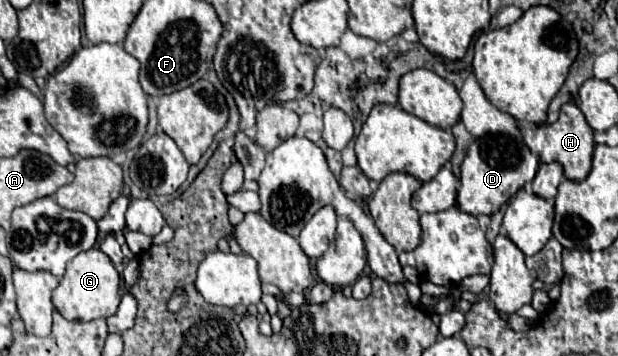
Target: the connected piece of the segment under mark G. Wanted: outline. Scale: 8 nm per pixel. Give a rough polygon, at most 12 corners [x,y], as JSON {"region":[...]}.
{"region":[[99,247],[71,259],[53,305],[67,321],[117,311],[119,273]]}

